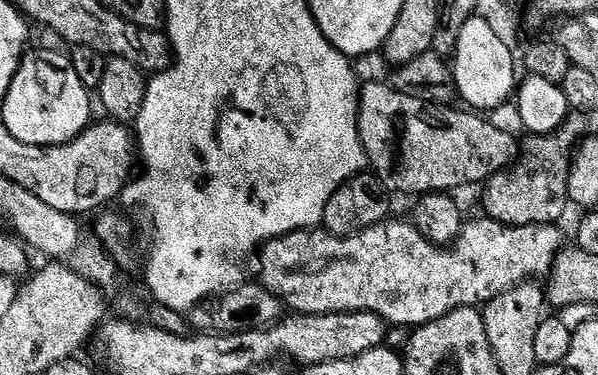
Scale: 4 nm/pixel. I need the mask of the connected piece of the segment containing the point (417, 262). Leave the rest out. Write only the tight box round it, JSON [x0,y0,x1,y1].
[258,217,565,329]

